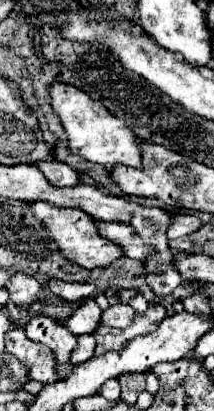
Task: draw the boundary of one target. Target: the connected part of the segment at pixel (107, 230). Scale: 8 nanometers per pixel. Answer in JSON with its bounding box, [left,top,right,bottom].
[96,221,152,261]

